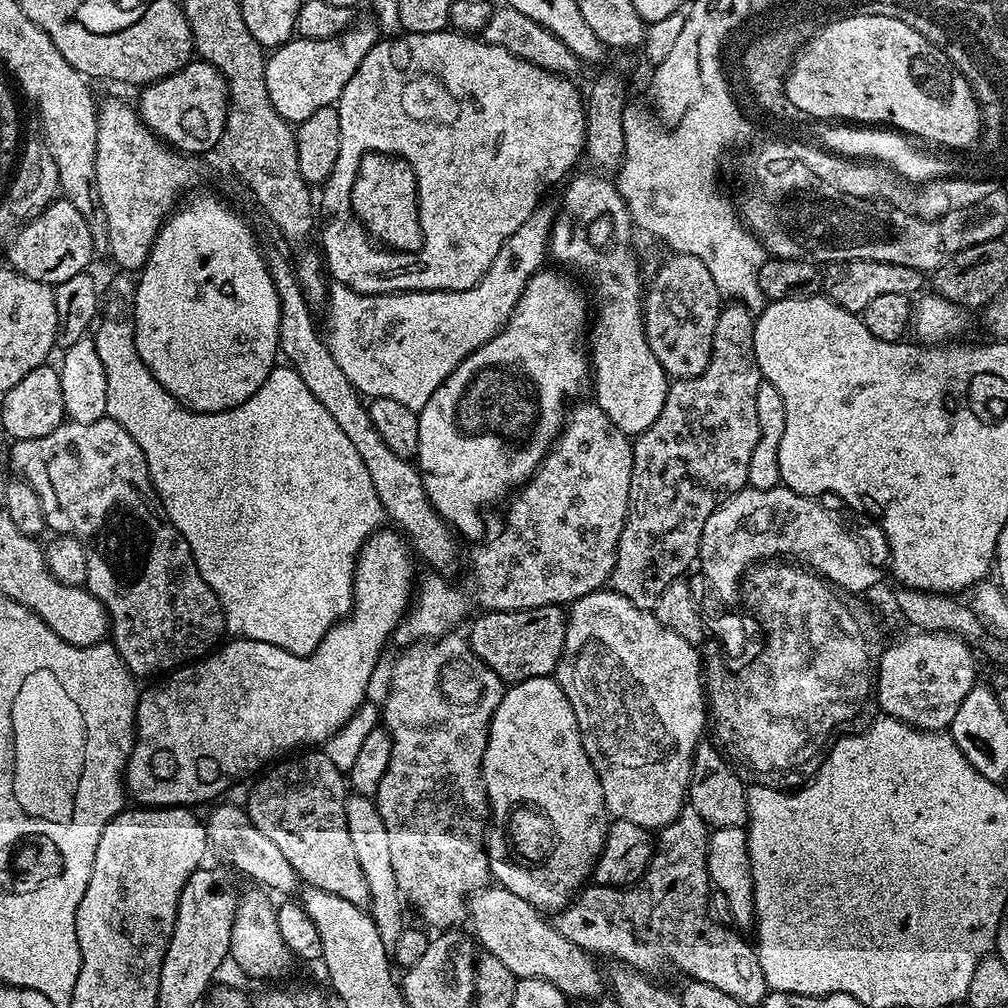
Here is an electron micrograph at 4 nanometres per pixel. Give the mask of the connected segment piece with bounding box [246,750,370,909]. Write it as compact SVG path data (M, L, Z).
M324 751L305 752L308 752L305 756L293 755L273 763L259 777L261 780L253 786L252 793L248 796L248 804L246 803L250 822L278 846L279 852L283 853L283 857L290 862L296 875L307 887L338 894L338 898L346 898L346 902L354 902L354 906L367 909L370 890L366 887L362 866L358 866L358 857L354 855L354 846L350 842L350 830L346 822L346 800L350 792L346 787L345 773L340 772L338 766L330 762L330 758L326 758Z

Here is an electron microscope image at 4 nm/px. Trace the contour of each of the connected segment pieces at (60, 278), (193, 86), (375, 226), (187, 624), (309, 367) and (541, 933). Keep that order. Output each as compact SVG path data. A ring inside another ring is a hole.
M57 198L47 210L38 214L38 218L25 224L12 237L6 249L9 260L7 263L13 272L20 272L26 278L34 278L34 282L53 286L85 271L95 252L92 227L82 210L78 210L78 206L74 206L67 198Z
M199 58L193 59L174 74L147 85L141 92L144 93L140 96L140 104L138 103L140 118L165 144L185 154L208 152L219 145L228 117L228 81L213 64L207 64Z
M368 148L360 167L364 183L364 205L360 208L362 226L366 226L376 243L376 252L392 252L392 256L416 256L428 244L424 232L424 204L420 204L420 172L404 152L388 152L388 148Z
M72 418L59 424L57 428L50 430L50 434L46 434L42 438L18 440L11 446L13 447L12 468L16 471L13 473L30 486L34 486L34 494L38 494L38 498L42 498L42 514L46 514L48 528L53 533L78 538L78 542L82 542L82 546L88 551L87 590L90 594L94 594L94 598L98 598L98 602L102 602L108 615L111 643L133 677L156 675L159 677L161 674L171 674L176 669L209 655L221 643L220 635L225 635L226 629L224 627L224 611L220 608L218 598L214 594L214 590L210 590L210 586L202 578L202 574L194 562L194 554L190 554L190 546L186 542L186 538L182 538L182 534L174 526L174 522L170 522L160 501L160 496L156 493L156 487L152 484L146 466L146 458L138 446L138 442L134 442L134 438L130 438L130 434L126 434L126 430L118 421L111 418Z
M268 252L266 256L268 262L268 273L272 276L274 290L278 290L280 299L280 347L279 351L286 359L287 367L293 368L306 382L306 387L310 389L310 394L326 406L326 411L330 413L334 422L342 429L342 434L350 438L350 443L354 445L354 450L358 450L358 455L362 457L362 463L370 474L370 482L374 482L374 490L384 507L384 515L389 521L393 520L395 527L407 536L415 555L420 556L432 570L439 572L444 568L444 564L452 564L452 552L448 552L448 537L452 535L449 525L434 510L430 502L424 483L420 477L420 469L412 460L398 458L382 442L382 436L374 426L374 422L368 413L368 404L362 402L361 393L357 392L355 386L342 374L342 366L334 362L334 354L330 354L325 337L316 329L316 324L312 321L313 309L310 307L308 299L302 294L299 284L296 282L296 273L293 265L280 252Z
M499 886L483 888L468 898L467 919L470 924L472 920L473 930L471 929L471 931L474 933L479 947L485 952L494 954L494 958L499 958L510 970L510 974L514 974L517 978L545 980L558 986L558 990L562 990L564 995L569 998L577 996L580 1000L592 1000L595 996L602 995L603 992L605 995L606 980L602 972L600 976L599 970L596 969L595 962L597 963L597 961L594 959L593 953L583 952L577 944L570 942L570 938L562 938L562 934L557 932L549 921L547 924L544 921L547 919L537 912L534 906L530 906L530 902L524 901L523 898L518 898L518 894L510 894L510 890Z

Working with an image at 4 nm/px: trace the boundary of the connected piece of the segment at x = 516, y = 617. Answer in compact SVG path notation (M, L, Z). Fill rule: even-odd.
M559 604L538 606L530 610L517 612L485 611L466 632L466 639L477 658L486 662L494 674L498 674L505 682L519 682L552 676L556 663L564 649L568 618L565 609Z

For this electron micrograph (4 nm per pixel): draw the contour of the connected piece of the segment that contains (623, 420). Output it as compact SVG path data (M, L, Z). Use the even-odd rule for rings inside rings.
M579 172L563 185L564 197L556 208L548 251L551 259L565 264L560 265L565 269L573 268L568 270L577 277L585 276L592 287L594 319L590 324L590 376L594 388L596 384L594 403L618 430L635 438L654 426L654 418L662 414L670 377L664 373L658 358L654 358L654 350L650 350L646 342L640 268L636 265L635 254L628 249L634 233L630 210L609 177L607 180L596 172Z

